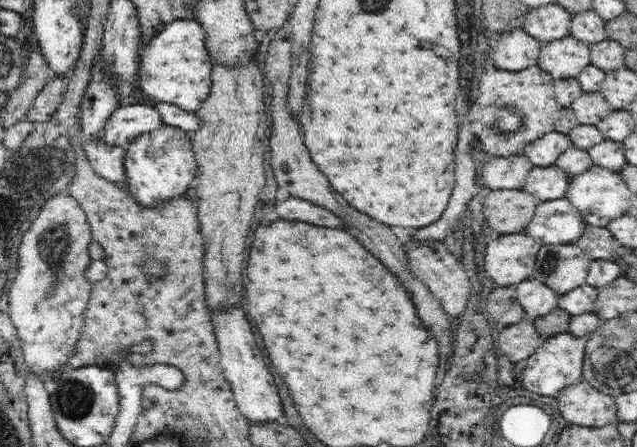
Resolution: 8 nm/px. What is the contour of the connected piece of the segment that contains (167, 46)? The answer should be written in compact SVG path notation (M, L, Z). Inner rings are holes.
M176 19L168 23L159 35L141 46L140 61L137 87L152 102L172 103L194 113L209 97L213 63L207 51L206 35L197 20Z

